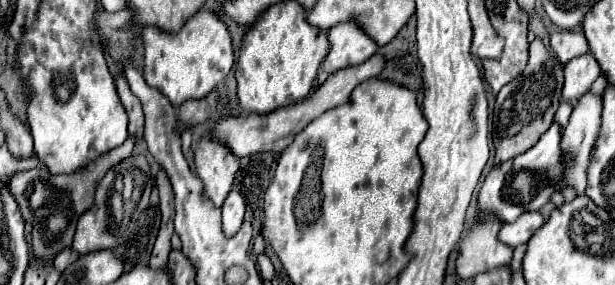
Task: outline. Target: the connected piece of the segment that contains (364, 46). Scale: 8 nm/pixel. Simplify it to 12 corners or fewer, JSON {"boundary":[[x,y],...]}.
{"boundary":[[353,22],[329,32],[329,74],[365,62],[377,44]]}

